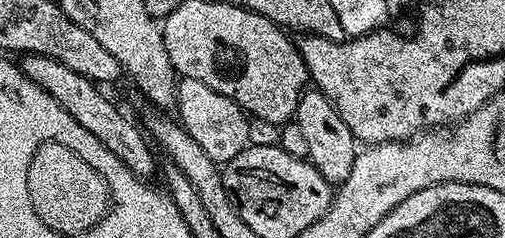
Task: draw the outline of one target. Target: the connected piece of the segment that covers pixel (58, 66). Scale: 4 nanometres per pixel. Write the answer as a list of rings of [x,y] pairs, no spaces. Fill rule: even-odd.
[[[23,54],[20,66],[24,77],[28,77],[28,81],[40,85],[40,89],[44,89],[45,95],[50,96],[53,102],[58,103],[60,109],[64,109],[64,113],[72,113],[72,117],[76,117],[76,121],[80,121],[80,125],[84,125],[84,129],[88,129],[88,133],[92,133],[92,137],[96,137],[96,141],[100,141],[100,145],[112,149],[112,153],[116,153],[116,157],[120,157],[120,161],[124,161],[124,165],[128,165],[128,169],[132,169],[132,173],[143,177],[150,177],[153,171],[155,174],[154,155],[156,156],[156,153],[148,142],[143,128],[135,120],[134,124],[102,92],[105,90],[99,84],[86,75],[68,69],[68,65],[47,55]]]

